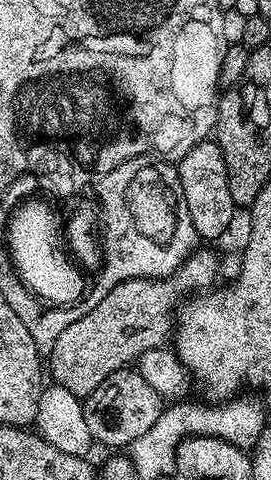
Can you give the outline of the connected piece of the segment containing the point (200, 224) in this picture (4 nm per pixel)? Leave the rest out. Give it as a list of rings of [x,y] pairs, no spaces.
[[[207,140],[196,144],[192,152],[181,155],[177,159],[180,188],[184,188],[184,204],[188,204],[188,216],[192,216],[192,228],[196,228],[199,239],[218,238],[234,222],[236,207],[232,200],[232,192],[228,192],[228,168],[224,164],[224,152],[220,152],[217,141]]]

